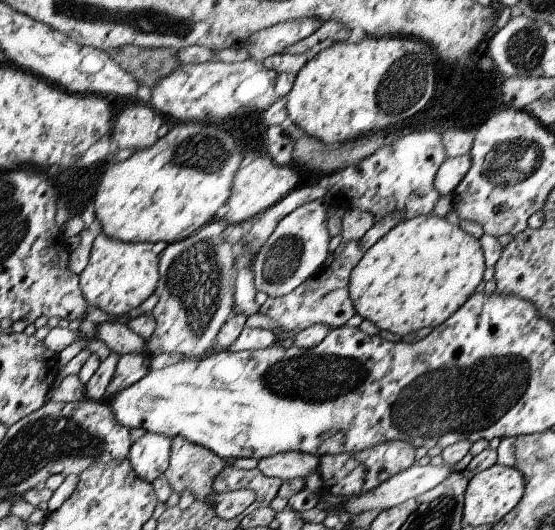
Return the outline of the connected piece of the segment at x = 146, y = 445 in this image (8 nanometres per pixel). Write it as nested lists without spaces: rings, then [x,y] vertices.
[[[147,432],[131,446],[128,459],[133,472],[153,484],[153,481],[165,474],[170,461],[171,440],[159,433]]]

